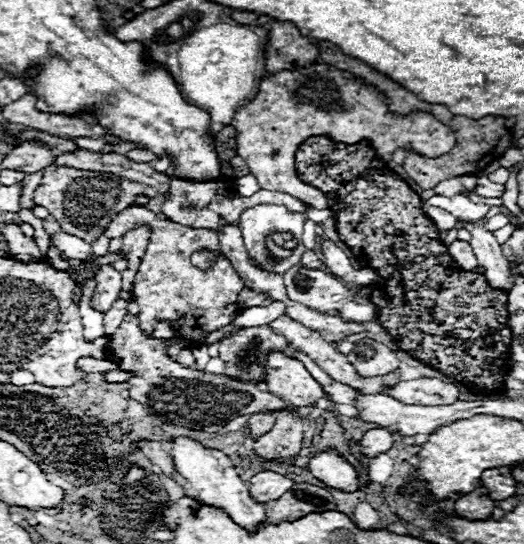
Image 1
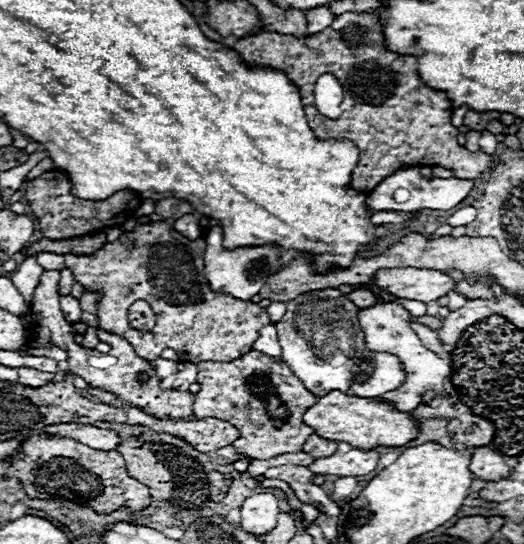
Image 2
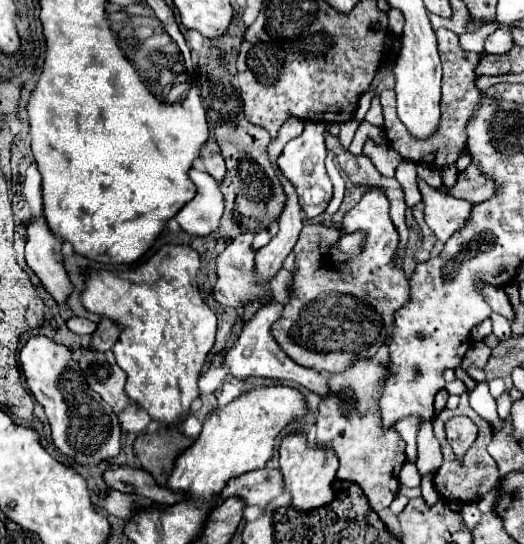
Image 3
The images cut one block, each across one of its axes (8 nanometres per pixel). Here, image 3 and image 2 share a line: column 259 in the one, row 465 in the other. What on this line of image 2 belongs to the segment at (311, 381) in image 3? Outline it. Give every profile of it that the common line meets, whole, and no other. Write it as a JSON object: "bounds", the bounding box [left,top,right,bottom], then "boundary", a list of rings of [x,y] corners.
{"bounds":[308,448,380,476],"boundary":[[[354,448],[346,454],[332,454],[328,458],[320,458],[308,468],[314,474],[330,474],[330,476],[366,476],[372,472],[378,464],[380,452],[378,448],[374,450],[360,450]]]}

